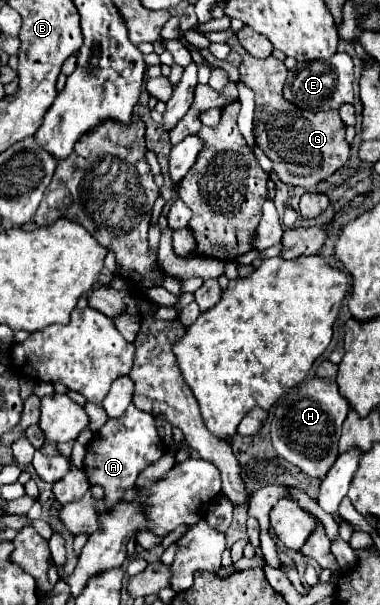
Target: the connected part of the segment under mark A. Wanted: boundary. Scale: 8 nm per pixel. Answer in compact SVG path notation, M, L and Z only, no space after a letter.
M134 403L118 419L108 419L92 437L84 455L84 471L90 485L100 485L108 495L108 505L114 505L128 487L136 485L138 473L164 455L164 443L158 437L154 417L140 411Z

